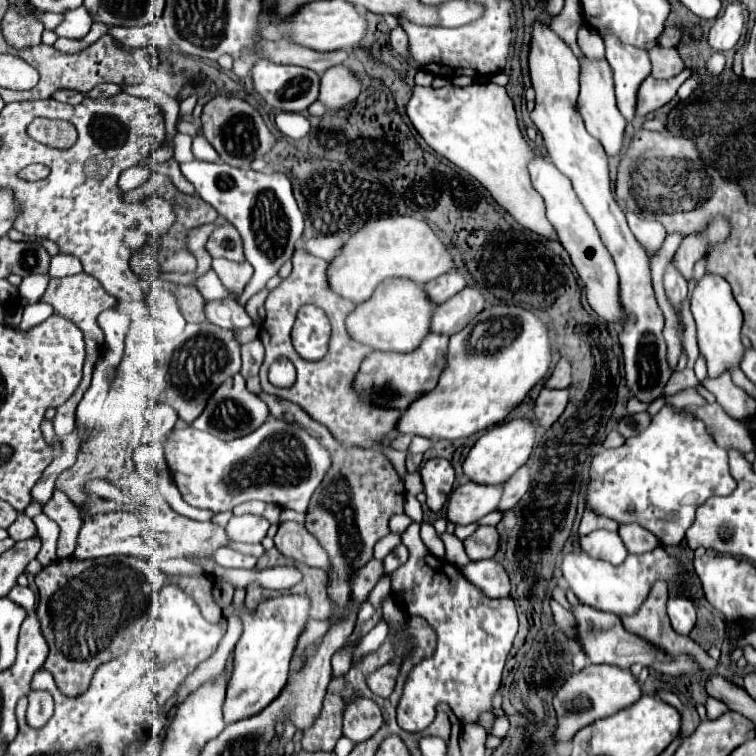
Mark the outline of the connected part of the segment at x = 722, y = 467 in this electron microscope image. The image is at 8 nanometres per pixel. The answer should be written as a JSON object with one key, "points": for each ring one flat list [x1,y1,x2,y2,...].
{"points":[[662,407,660,413,652,417,650,429,642,431,638,437,626,439,618,449,604,449,592,457,586,507,590,507,598,517,614,519,620,525,638,523,662,539,664,545,678,545,684,539,686,529,694,523,696,509,708,497,730,495,734,489,736,481,728,469,728,453,710,439,702,421,680,413,674,407]]}

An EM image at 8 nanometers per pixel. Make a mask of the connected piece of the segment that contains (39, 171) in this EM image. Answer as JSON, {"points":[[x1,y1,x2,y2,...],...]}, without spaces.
{"points":[[33,164,24,167,24,169,19,172,18,177,26,179,26,181,36,181,36,179,44,179,49,173,50,169,48,167,42,164]]}

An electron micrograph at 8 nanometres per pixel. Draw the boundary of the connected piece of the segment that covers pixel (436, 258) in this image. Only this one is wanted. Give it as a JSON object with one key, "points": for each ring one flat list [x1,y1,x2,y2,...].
{"points":[[388,217,372,221,354,233,340,249,340,253,328,263,328,285,340,297,362,303,366,301,376,285,384,279,402,277,424,285,434,277,454,269,448,247,430,229,426,221,414,217]]}

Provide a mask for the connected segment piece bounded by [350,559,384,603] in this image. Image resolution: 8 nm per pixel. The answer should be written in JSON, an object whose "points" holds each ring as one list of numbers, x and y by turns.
{"points":[[370,559,362,571,356,573,356,577,350,577,352,585,352,595,356,597,358,603,364,603,374,589,374,585,384,577,384,563,378,559]]}

